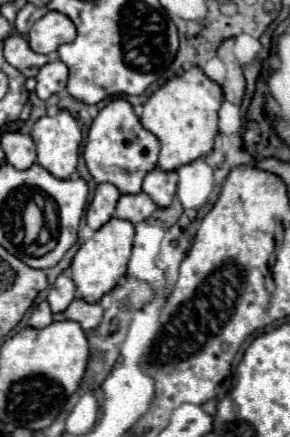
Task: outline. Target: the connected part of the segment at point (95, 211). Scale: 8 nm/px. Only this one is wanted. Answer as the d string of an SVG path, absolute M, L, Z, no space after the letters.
M109 183L97 185L95 197L93 197L93 201L89 205L89 211L87 211L87 225L93 231L103 227L113 217L119 197L121 197L121 193L115 185L109 185Z

